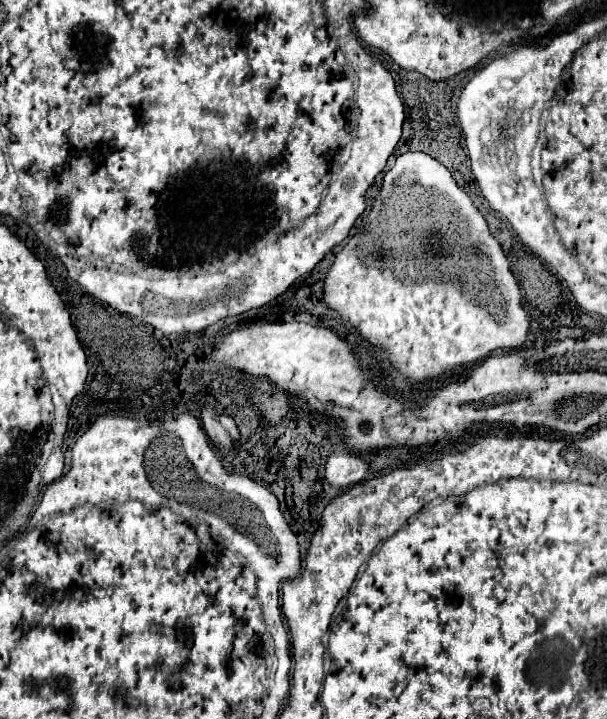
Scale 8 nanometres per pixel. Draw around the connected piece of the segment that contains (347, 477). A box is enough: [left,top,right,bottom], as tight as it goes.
[325,448,367,490]

